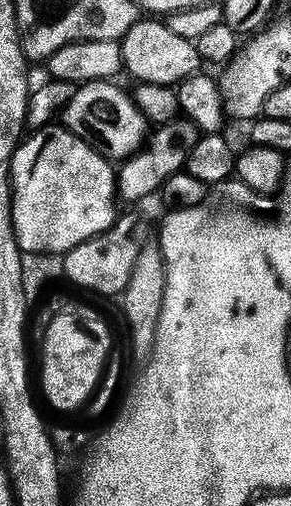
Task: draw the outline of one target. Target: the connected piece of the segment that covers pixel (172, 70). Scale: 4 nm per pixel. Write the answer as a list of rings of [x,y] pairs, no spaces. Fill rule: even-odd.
[[[154,18],[141,19],[120,45],[125,71],[128,74],[130,72],[141,85],[156,84],[157,87],[174,88],[199,75],[204,68],[197,45],[173,35],[163,21]]]

